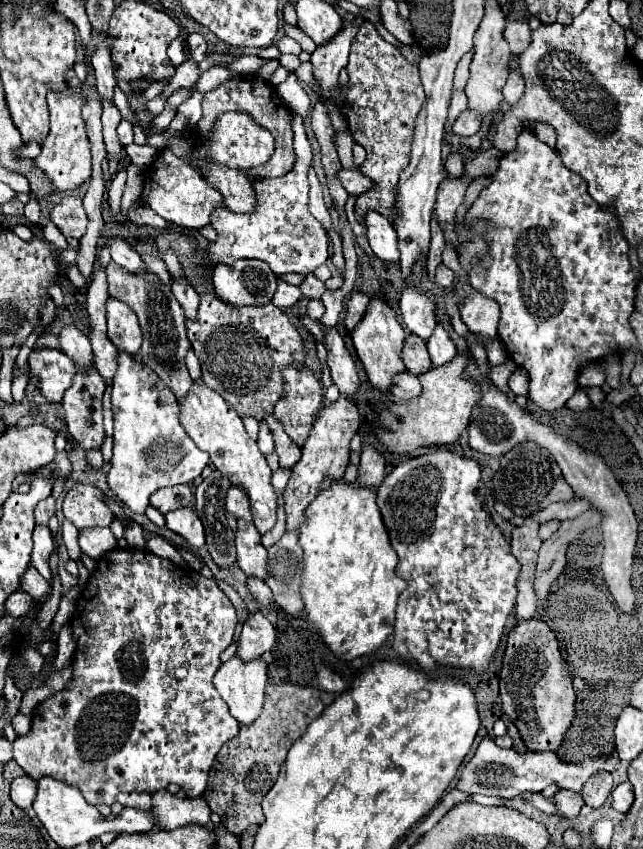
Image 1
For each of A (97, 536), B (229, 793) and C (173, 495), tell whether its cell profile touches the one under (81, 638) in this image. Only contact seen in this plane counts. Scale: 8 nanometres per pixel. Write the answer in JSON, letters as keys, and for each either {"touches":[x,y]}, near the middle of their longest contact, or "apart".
{"A":{"touches":[105,554]},"B":{"touches":[215,758]},"C":"apart"}

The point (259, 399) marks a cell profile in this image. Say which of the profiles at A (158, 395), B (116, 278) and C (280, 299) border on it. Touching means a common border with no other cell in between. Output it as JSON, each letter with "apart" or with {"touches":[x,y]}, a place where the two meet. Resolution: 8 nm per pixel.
{"A":"apart","B":{"touches":[186,334]},"C":{"touches":[278,307]}}

